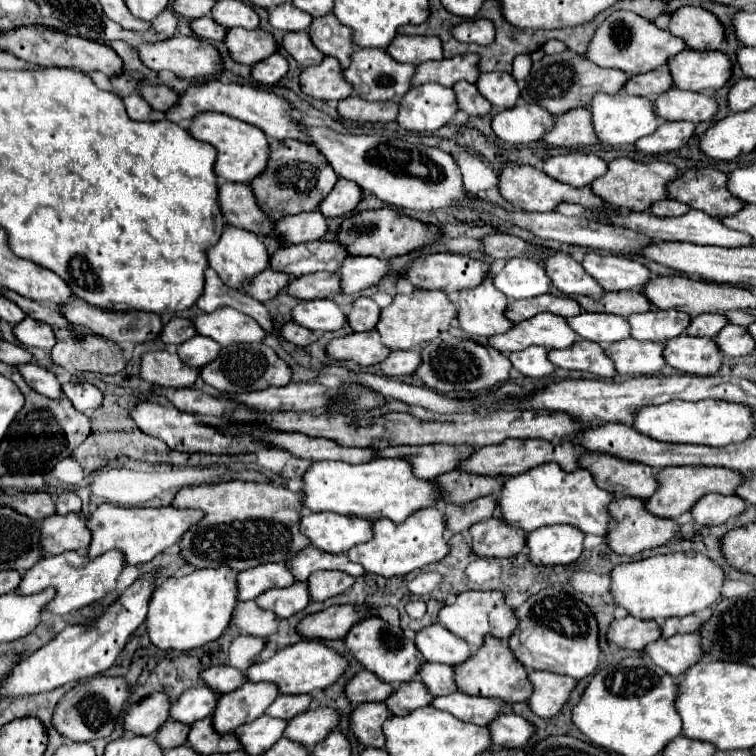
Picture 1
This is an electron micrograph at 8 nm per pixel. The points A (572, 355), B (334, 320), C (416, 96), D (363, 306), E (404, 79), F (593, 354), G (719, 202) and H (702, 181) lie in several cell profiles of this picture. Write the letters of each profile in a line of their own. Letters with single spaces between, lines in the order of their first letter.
A F
B
C
D
E
G H

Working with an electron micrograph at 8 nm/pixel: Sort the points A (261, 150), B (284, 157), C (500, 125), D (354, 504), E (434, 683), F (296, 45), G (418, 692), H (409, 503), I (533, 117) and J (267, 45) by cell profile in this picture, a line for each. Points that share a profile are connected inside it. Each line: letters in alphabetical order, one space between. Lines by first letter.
A
B
C I
D H
E
F
G
J

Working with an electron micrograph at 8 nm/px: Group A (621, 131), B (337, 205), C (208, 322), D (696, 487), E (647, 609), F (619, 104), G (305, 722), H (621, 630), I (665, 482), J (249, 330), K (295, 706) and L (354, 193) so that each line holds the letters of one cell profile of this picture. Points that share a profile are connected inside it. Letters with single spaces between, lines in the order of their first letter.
A F
B L
C J
D I
E
G
H
K

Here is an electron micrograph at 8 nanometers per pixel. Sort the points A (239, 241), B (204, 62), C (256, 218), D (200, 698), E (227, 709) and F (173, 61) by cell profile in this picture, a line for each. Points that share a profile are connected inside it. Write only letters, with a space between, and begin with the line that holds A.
A
B F
C
D
E

